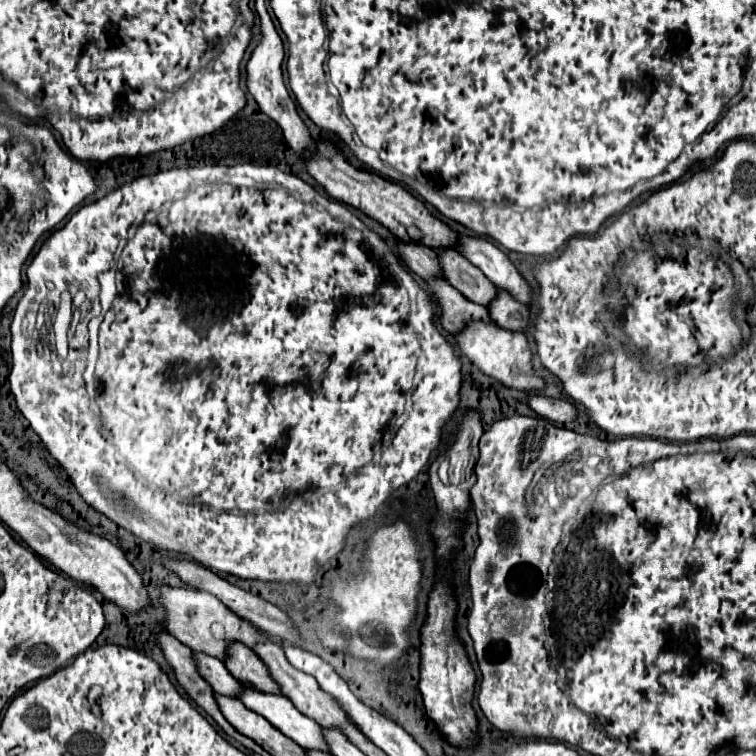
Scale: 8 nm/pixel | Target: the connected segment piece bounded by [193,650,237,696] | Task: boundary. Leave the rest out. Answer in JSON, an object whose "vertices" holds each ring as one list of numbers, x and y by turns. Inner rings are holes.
{"vertices":[[193,650,193,658,195,658,195,664,197,664,197,670,199,670,201,678,205,678,215,692,235,696,235,682,237,680,227,672,223,662,219,662,213,656,195,652,195,650]]}

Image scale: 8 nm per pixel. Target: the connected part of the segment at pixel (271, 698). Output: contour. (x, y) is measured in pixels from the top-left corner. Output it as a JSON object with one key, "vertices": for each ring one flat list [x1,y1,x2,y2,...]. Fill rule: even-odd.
{"vertices":[[241,684,239,700,253,712,261,714,269,720,277,730,295,740,299,746,319,746,319,750,327,750,323,742,319,742,319,724,305,714,301,714,293,702,279,694,261,692,247,684]]}

